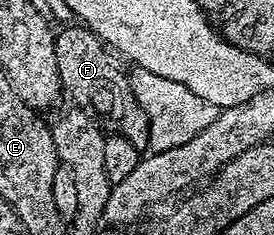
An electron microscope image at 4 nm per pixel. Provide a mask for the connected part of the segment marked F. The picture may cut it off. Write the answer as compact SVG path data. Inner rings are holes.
M83 24L68 25L56 33L54 55L58 59L58 75L65 94L72 96L71 104L83 109L89 118L95 119L101 130L125 137L134 147L144 151L149 148L148 116L138 103L128 82L128 73L112 62L113 54L100 36Z

